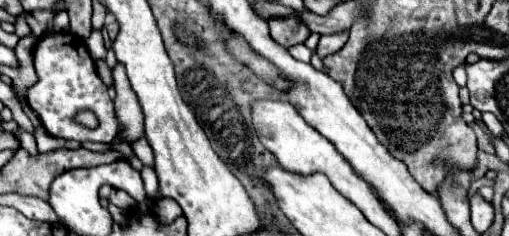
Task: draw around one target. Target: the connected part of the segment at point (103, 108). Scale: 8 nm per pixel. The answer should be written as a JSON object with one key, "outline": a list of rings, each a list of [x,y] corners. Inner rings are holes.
{"outline":[[[48,34],[40,38],[34,50],[34,66],[38,72],[38,84],[34,84],[28,90],[28,104],[30,108],[40,116],[42,126],[48,130],[54,138],[66,138],[66,140],[80,140],[80,142],[112,142],[118,134],[118,122],[114,104],[108,96],[106,84],[98,78],[96,66],[92,56],[86,52],[84,40],[72,34]],[[82,108],[94,110],[98,116],[100,126],[96,130],[88,130],[74,122],[76,112]]]}

